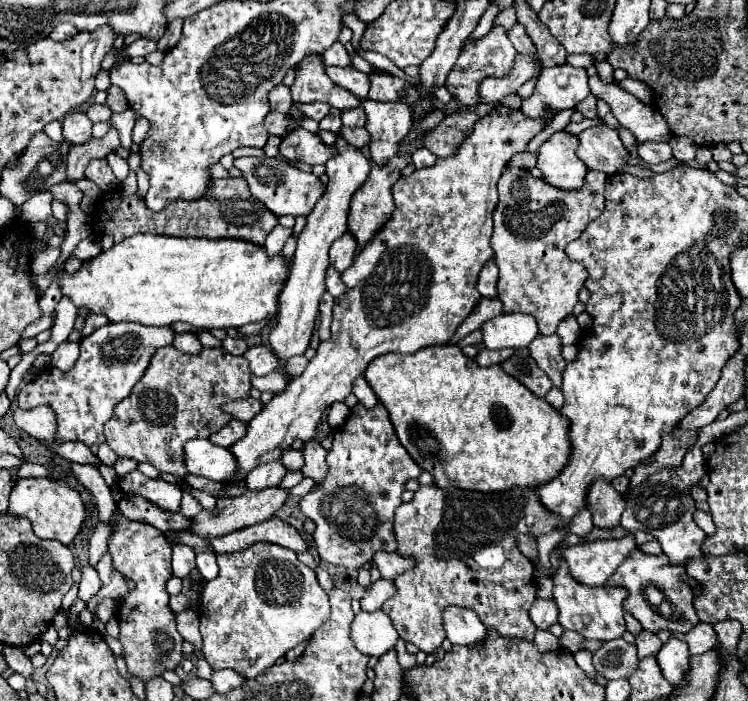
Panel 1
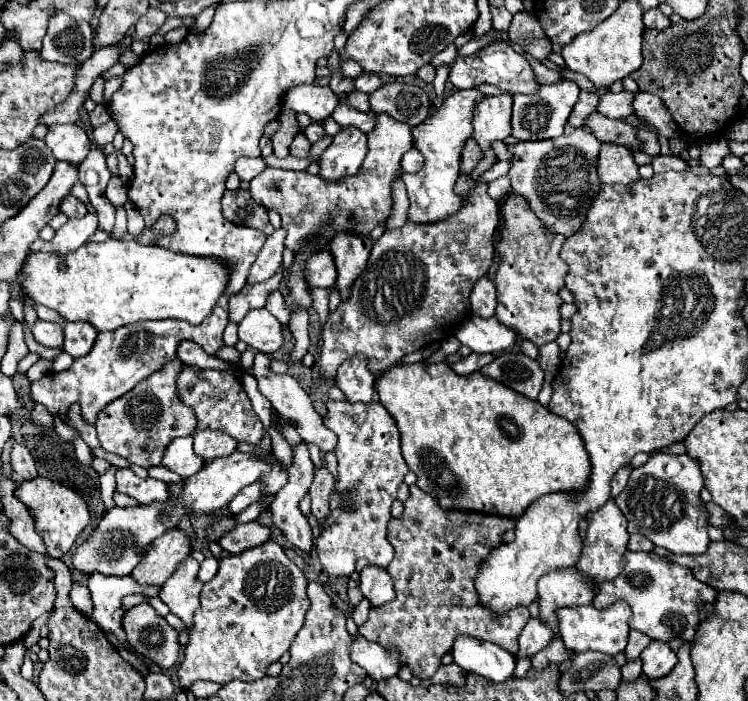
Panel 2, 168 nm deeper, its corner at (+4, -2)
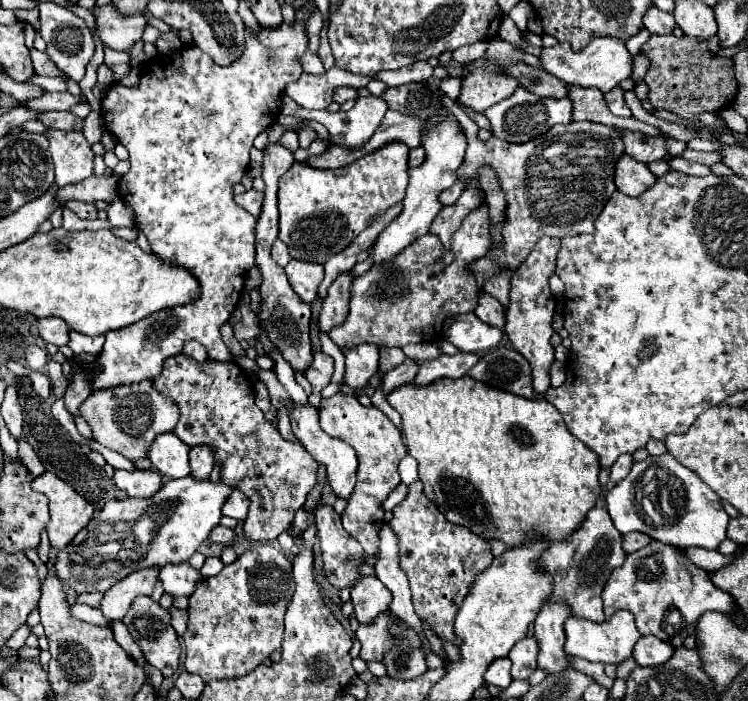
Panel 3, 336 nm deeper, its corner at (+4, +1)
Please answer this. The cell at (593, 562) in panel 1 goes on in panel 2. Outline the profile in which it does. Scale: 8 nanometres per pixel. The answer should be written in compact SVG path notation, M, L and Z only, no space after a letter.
M556 569L546 573L538 581L538 597L540 597L540 619L558 631L556 623L556 607L564 605L590 605L596 595L596 581L584 577L580 569Z

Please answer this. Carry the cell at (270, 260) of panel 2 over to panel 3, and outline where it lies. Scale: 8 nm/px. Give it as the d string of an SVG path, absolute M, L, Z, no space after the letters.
M276 240L276 242L274 242L274 246L272 246L272 256L274 256L274 260L276 260L280 266L286 266L286 264L288 264L288 260L290 260L288 248L286 248L280 240Z

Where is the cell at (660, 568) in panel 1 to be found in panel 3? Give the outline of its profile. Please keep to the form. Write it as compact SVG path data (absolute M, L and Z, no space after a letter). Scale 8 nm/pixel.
M656 540L628 554L624 564L612 570L602 592L602 602L606 620L616 610L628 610L634 614L640 634L652 634L674 648L680 648L684 640L696 632L696 622L704 612L732 614L732 596L716 588L706 570L690 562L684 550Z

